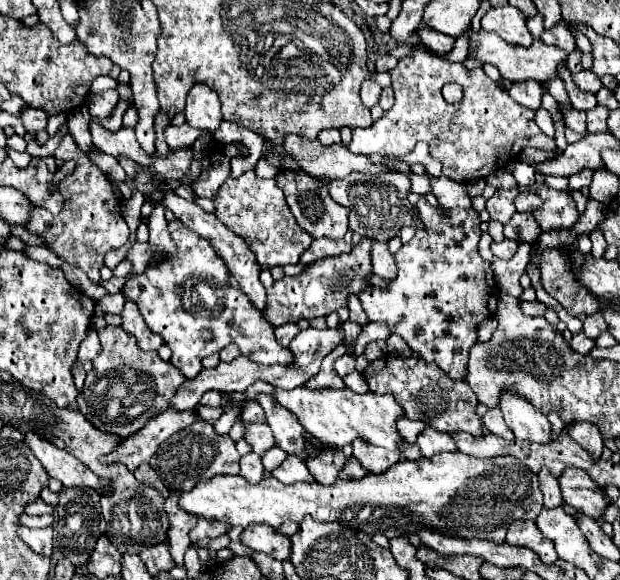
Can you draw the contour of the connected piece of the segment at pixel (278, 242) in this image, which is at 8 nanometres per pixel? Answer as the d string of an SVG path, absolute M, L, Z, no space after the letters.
M245 171L241 177L227 177L225 183L219 187L217 195L213 197L215 203L215 217L225 223L229 229L237 231L249 247L255 251L261 269L271 269L275 265L289 265L299 263L301 253L311 245L313 237L307 231L297 227L281 189L273 179L259 179L255 171Z

